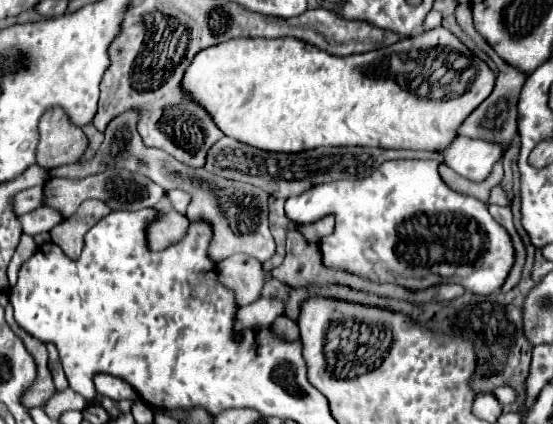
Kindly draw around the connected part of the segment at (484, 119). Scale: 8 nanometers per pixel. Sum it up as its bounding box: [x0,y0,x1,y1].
[457,54,525,152]

